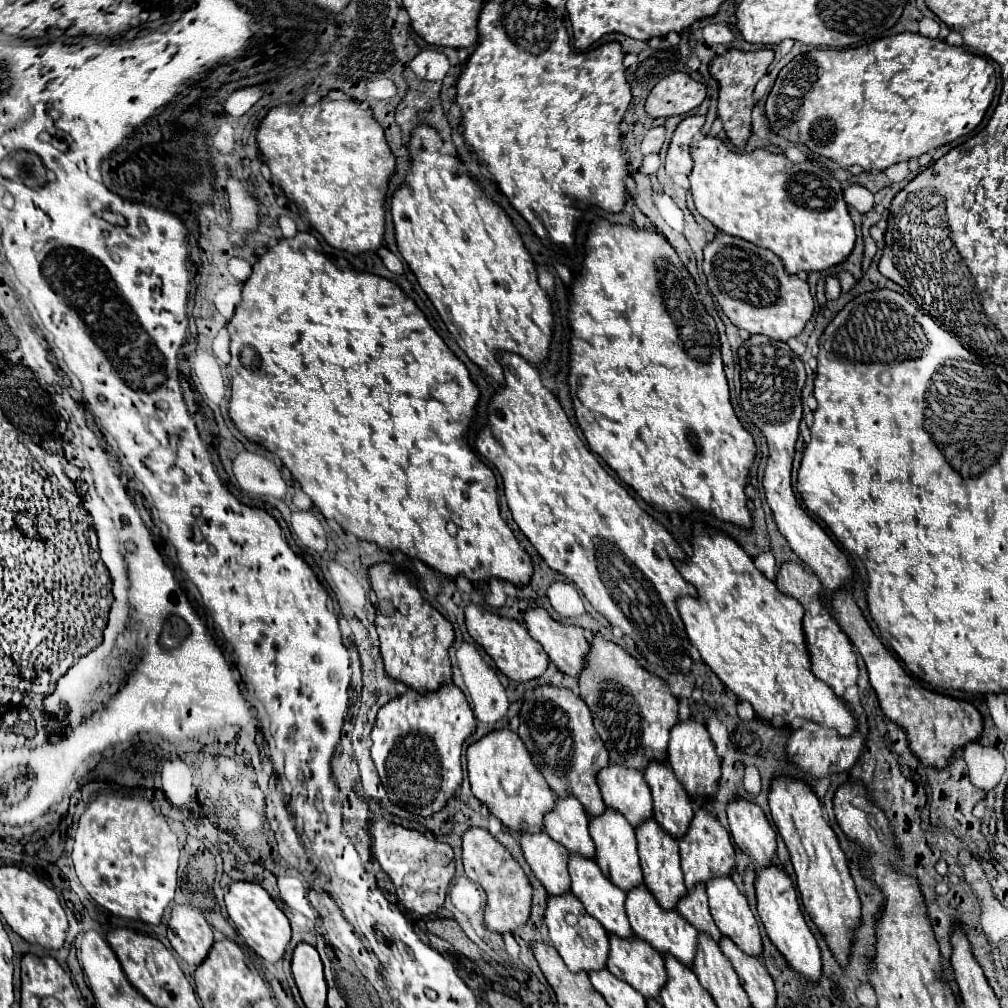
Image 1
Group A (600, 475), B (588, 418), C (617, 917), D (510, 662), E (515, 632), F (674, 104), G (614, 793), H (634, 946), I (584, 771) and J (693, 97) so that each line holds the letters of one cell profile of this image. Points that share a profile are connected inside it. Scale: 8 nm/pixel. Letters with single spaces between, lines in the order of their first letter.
A
B
C
D E
F J
G
H
I

